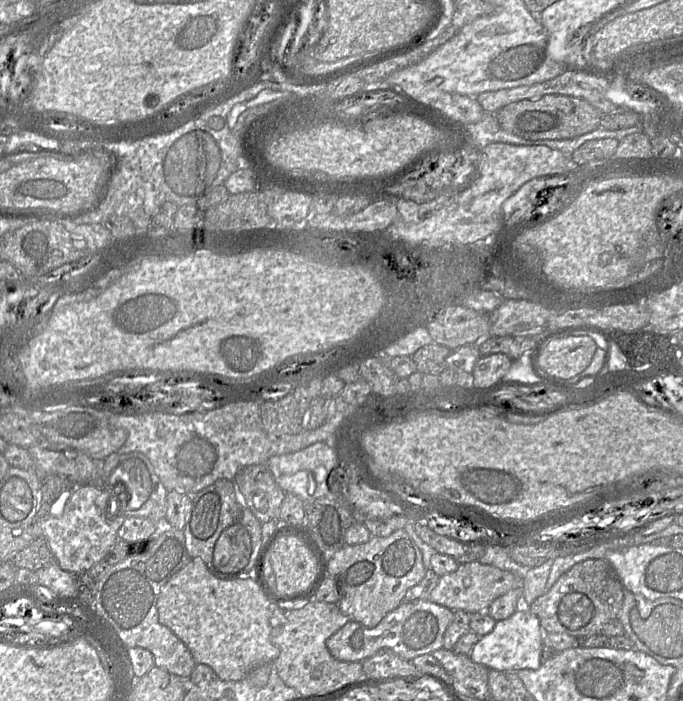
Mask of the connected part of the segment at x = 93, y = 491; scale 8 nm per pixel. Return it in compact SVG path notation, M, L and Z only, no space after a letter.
M83 484L83 485L79 485L79 486L74 486L74 488L72 488L71 490L67 490L67 491L71 491L71 494L64 505L64 509L63 509L61 516L56 517L56 516L53 516L48 513L47 515L42 517L38 521L35 521L35 516L34 516L34 537L36 538L39 536L43 536L46 539L46 541L48 542L48 545L50 547L50 550L54 556L55 562L59 565L59 567L62 570L68 571L75 575L80 575L84 572L88 572L94 565L96 565L98 562L104 560L108 551L116 543L116 541L118 539L118 530L121 527L121 525L124 522L124 519L126 517L122 516L122 515L117 515L114 512L110 514L109 511L107 511L107 495L105 494L103 489L101 489L95 485Z

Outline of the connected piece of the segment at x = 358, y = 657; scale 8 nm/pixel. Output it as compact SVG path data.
M429 599L403 601L373 628L349 620L326 640L326 646L335 659L345 662L361 662L380 649L391 649L401 658L412 660L442 648L444 633L453 619L453 610Z

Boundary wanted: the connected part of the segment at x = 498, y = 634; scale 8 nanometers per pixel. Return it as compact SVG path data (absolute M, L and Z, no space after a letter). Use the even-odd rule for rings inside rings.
M520 607L509 618L497 621L489 634L481 636L469 657L489 670L517 673L522 669L537 670L543 660L553 653L555 652L547 648L546 635L538 617L530 613L526 607Z

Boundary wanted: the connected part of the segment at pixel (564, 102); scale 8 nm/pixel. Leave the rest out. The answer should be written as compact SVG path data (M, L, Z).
M546 94L537 99L512 102L496 112L500 127L529 140L568 139L596 129L602 112L586 100L559 94Z

